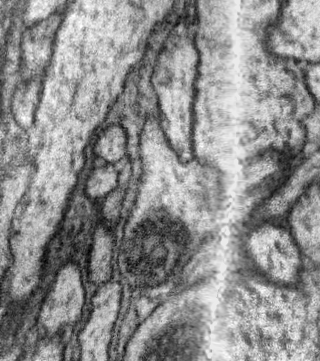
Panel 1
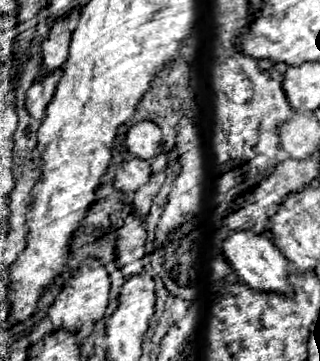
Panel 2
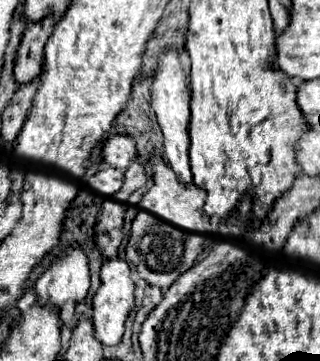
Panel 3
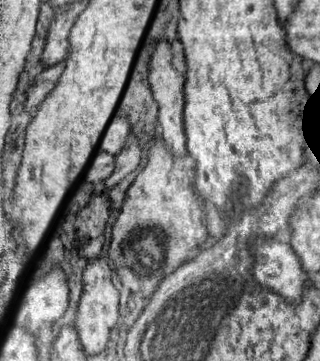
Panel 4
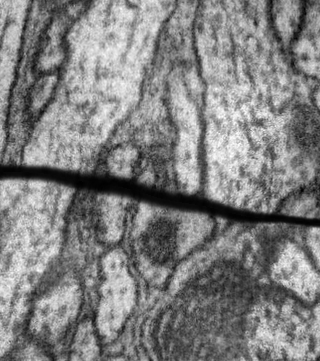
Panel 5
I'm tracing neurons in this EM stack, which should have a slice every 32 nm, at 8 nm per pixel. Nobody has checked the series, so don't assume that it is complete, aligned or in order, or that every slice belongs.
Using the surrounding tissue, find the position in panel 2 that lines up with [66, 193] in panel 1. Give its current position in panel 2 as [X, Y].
[87, 183]

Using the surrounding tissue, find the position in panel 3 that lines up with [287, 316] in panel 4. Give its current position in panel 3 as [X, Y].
[317, 294]

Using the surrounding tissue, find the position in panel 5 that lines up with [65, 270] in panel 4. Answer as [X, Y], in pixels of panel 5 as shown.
[82, 261]

